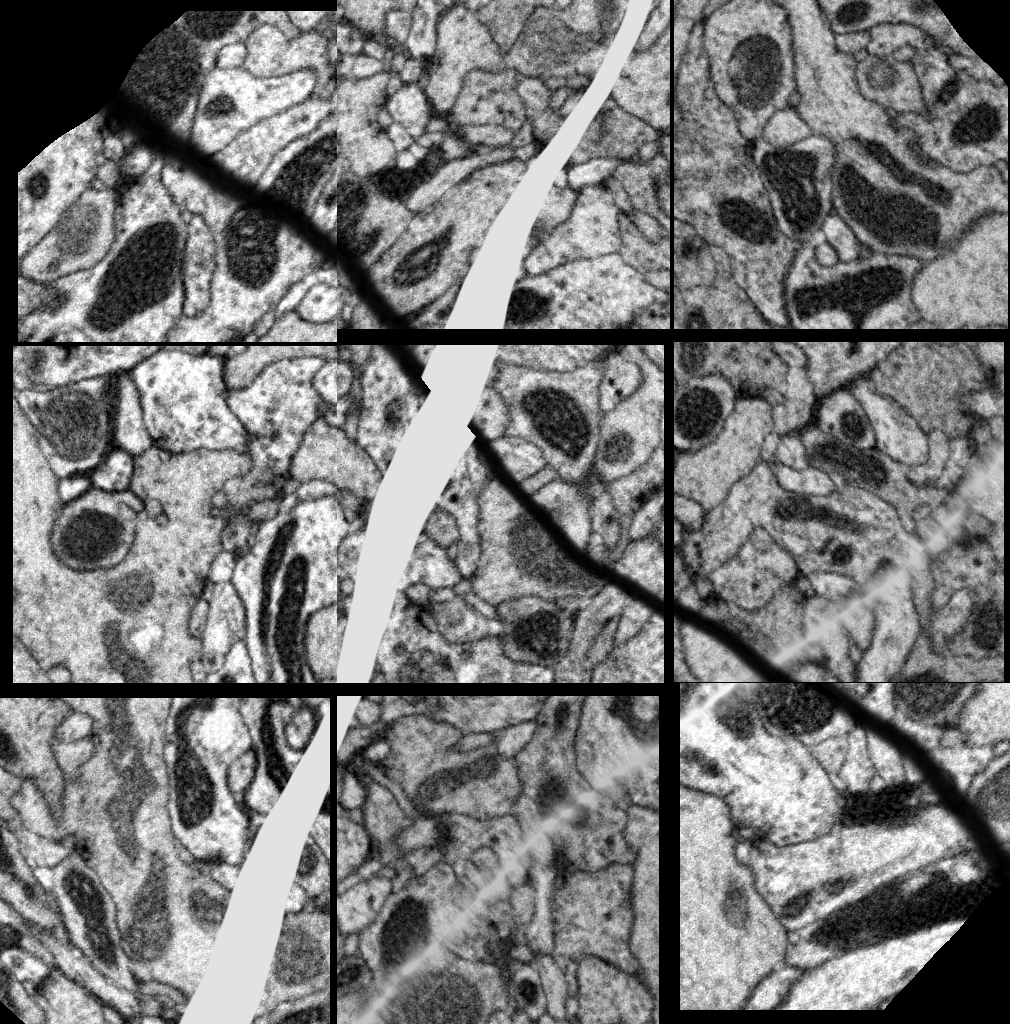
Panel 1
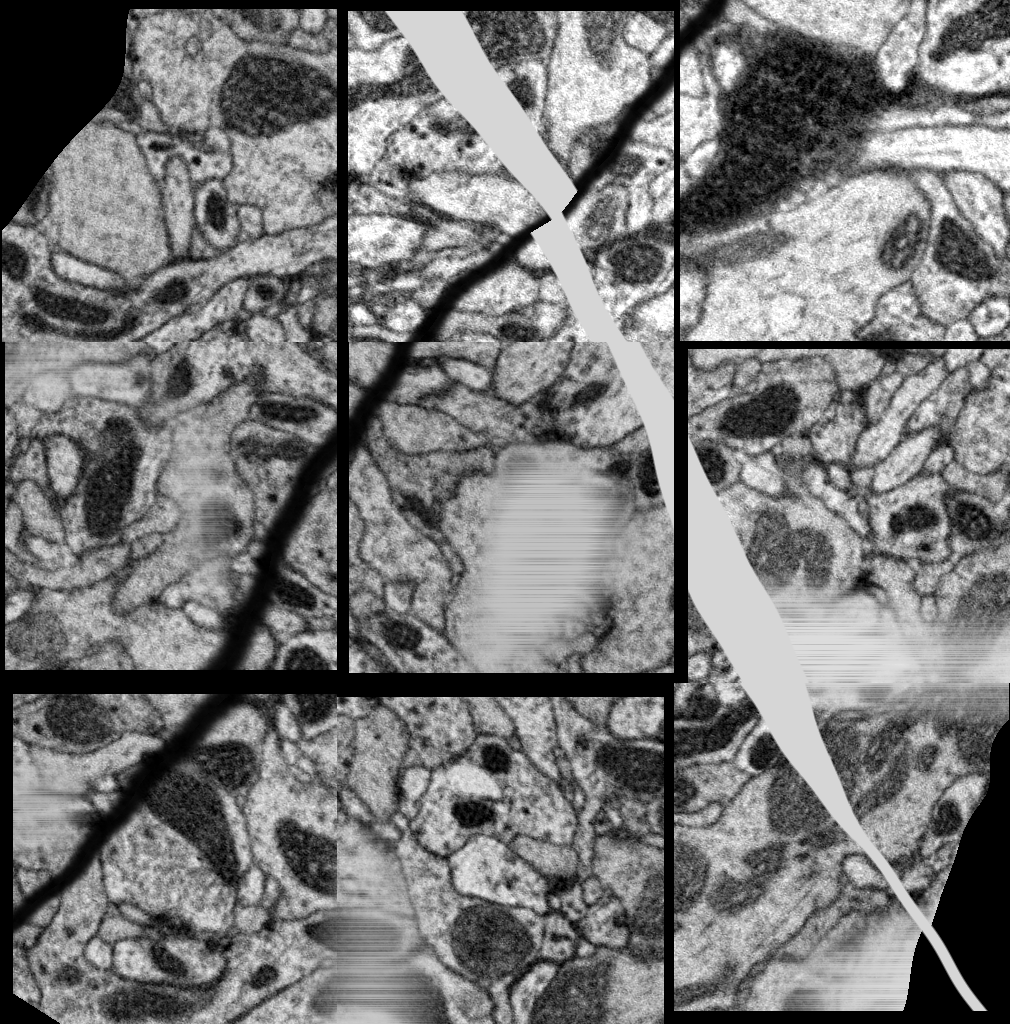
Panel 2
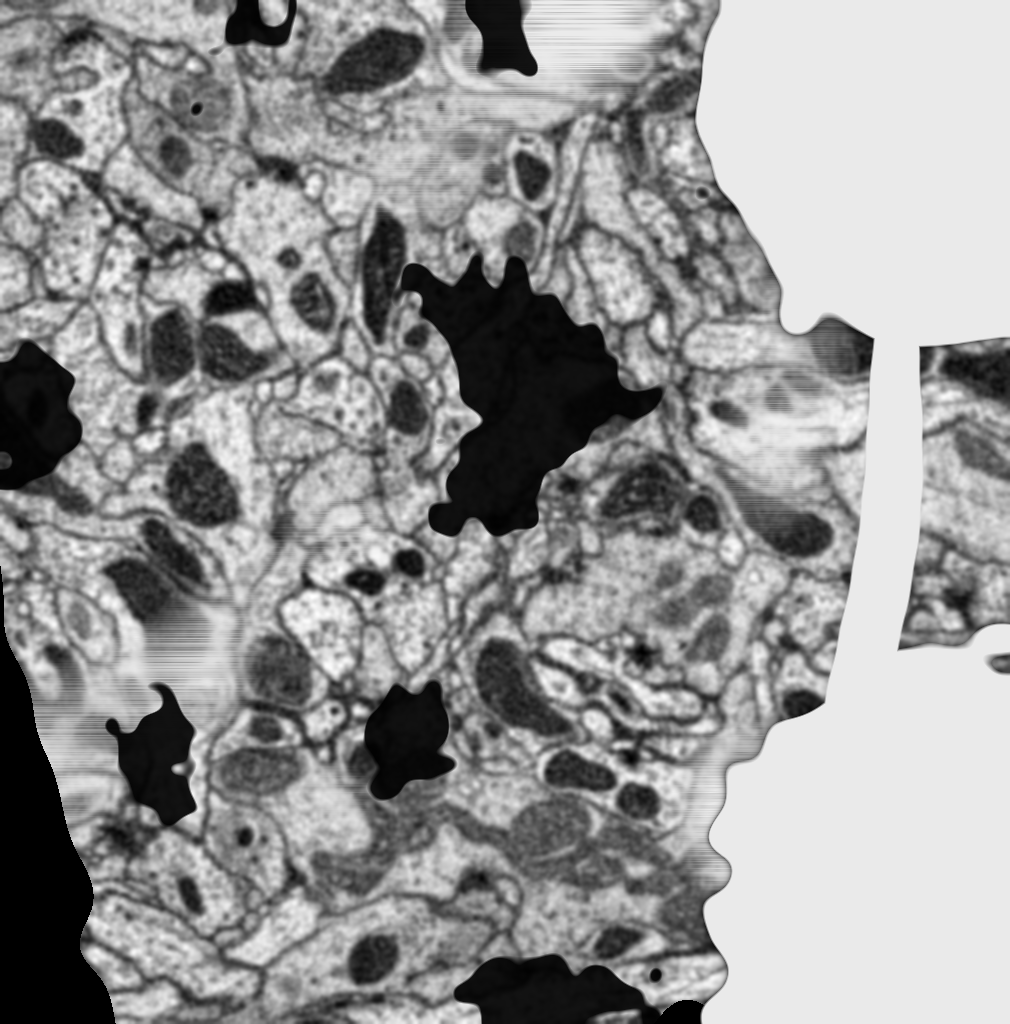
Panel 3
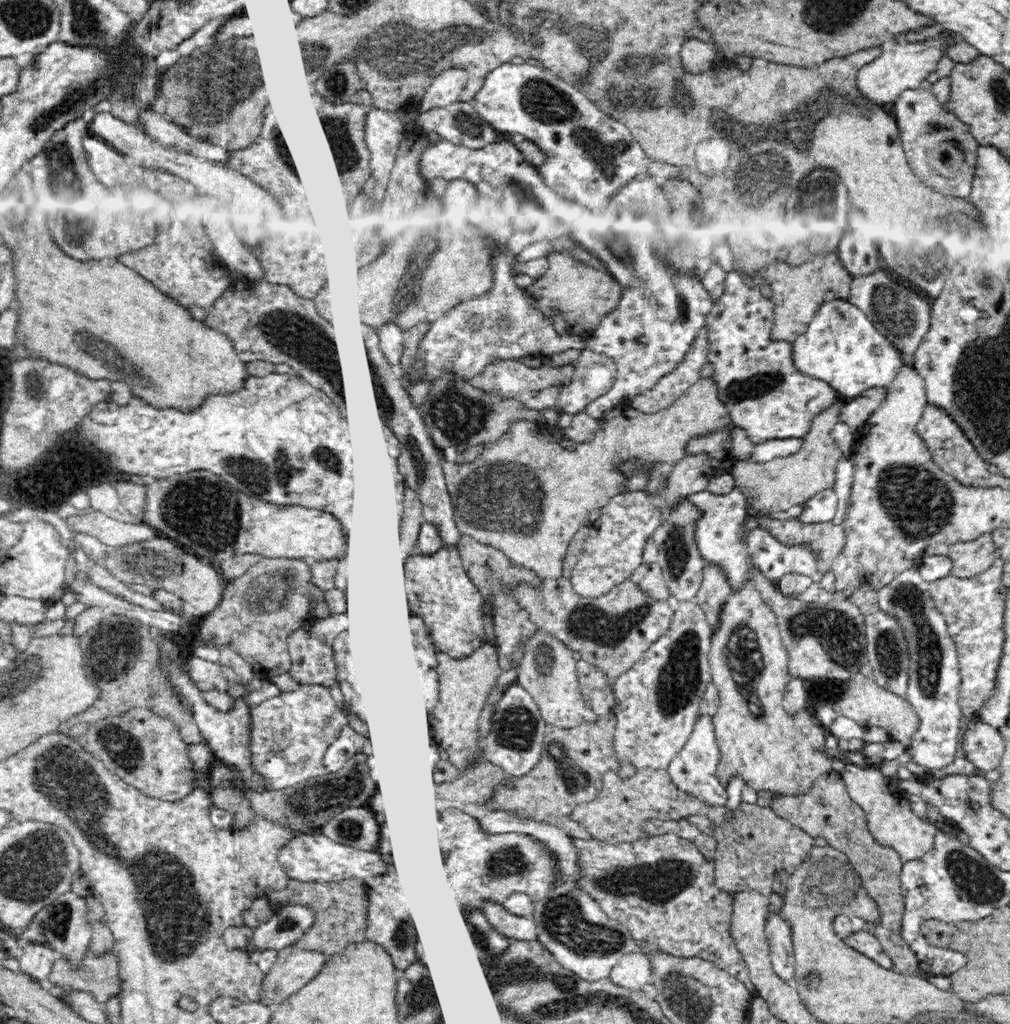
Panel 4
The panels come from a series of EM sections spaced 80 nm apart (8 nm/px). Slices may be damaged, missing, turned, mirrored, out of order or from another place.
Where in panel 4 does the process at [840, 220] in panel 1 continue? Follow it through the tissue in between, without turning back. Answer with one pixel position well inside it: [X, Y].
[518, 928]

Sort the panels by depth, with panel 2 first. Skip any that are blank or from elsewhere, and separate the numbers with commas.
2, 3, 4, 1

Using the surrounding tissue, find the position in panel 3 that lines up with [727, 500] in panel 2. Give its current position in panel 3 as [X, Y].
[687, 550]

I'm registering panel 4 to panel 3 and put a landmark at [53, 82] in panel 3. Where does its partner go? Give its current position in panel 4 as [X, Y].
[976, 934]

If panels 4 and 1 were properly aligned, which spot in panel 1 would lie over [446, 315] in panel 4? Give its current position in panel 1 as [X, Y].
[446, 726]

